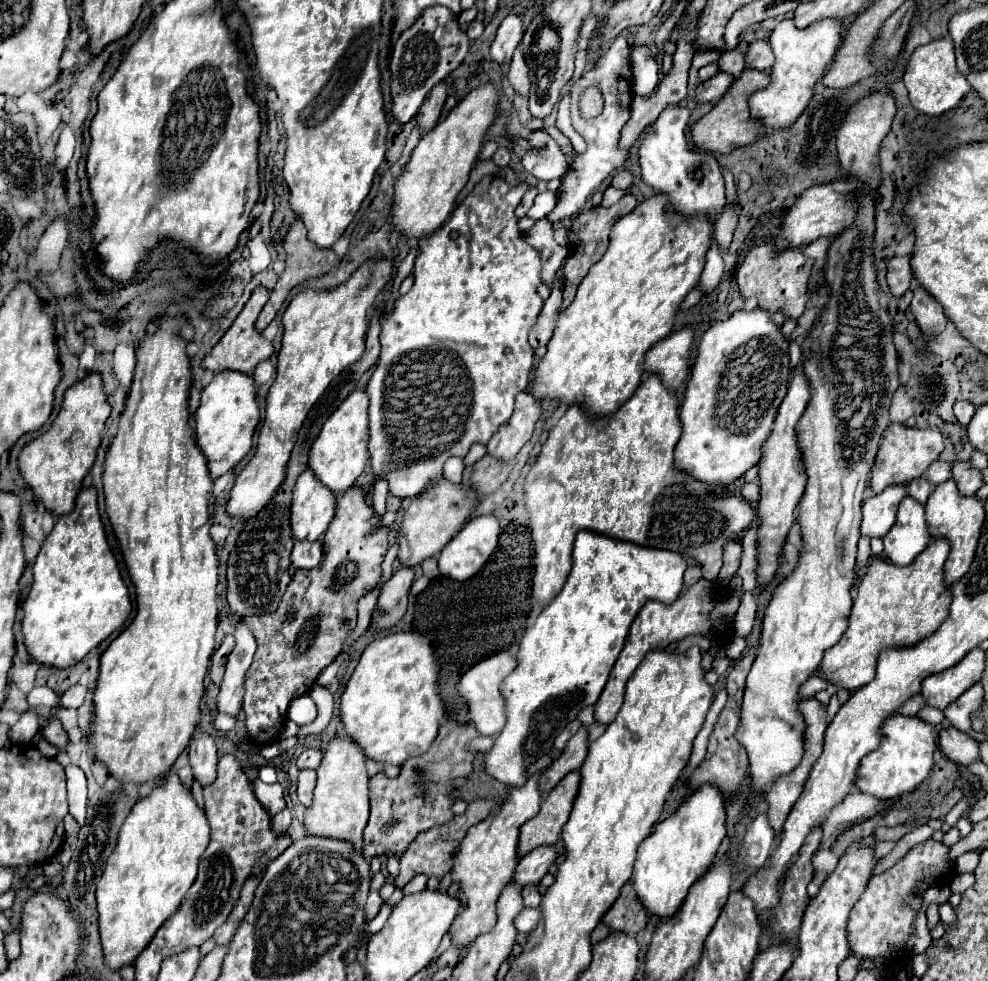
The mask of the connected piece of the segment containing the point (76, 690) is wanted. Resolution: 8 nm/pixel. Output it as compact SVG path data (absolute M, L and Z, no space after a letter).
M72 685L64 695L62 695L62 701L60 701L60 707L72 707L72 709L78 709L84 701L88 693L88 687L86 685Z

